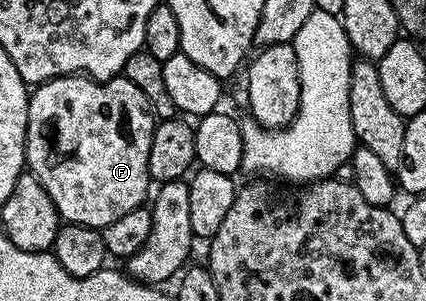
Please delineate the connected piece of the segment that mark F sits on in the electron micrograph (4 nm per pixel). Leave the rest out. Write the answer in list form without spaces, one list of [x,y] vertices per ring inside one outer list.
[[[86,75],[58,77],[34,86],[30,90],[27,102],[29,103],[29,115],[27,116],[27,160],[25,165],[41,183],[41,187],[45,187],[45,191],[53,199],[59,216],[64,222],[72,225],[88,225],[102,231],[109,223],[113,223],[113,219],[118,219],[120,215],[126,215],[128,211],[140,208],[148,200],[149,190],[153,185],[149,175],[149,147],[157,118],[152,113],[151,104],[147,102],[145,95],[141,95],[141,91],[137,91],[137,87],[133,87],[133,83],[129,83],[127,77],[116,75],[110,81],[93,81]]]

